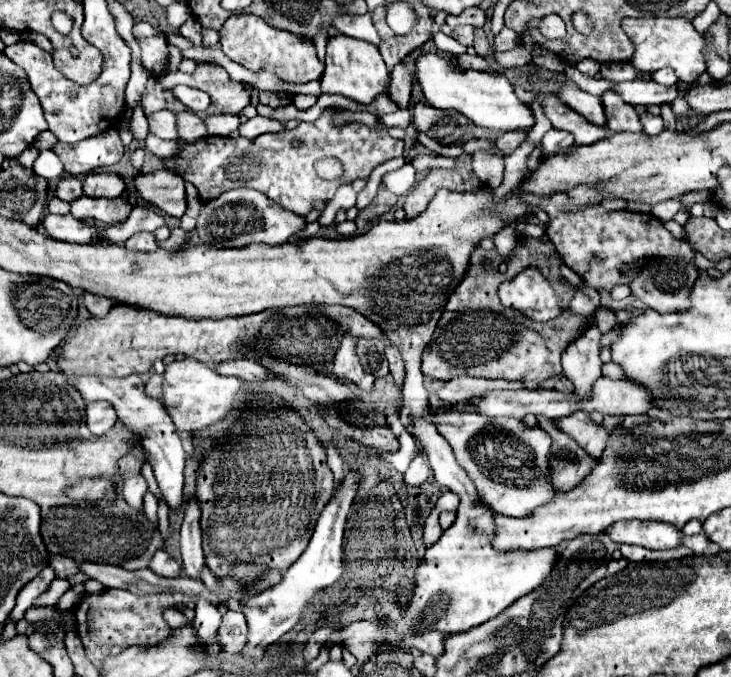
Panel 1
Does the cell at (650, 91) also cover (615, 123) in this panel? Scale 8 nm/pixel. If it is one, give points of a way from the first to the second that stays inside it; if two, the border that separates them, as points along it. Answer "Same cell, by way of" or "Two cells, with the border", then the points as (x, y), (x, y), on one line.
Two cells, with the border (612, 90), (620, 94), (624, 102), (627, 102), (629, 105), (635, 106), (638, 109)

